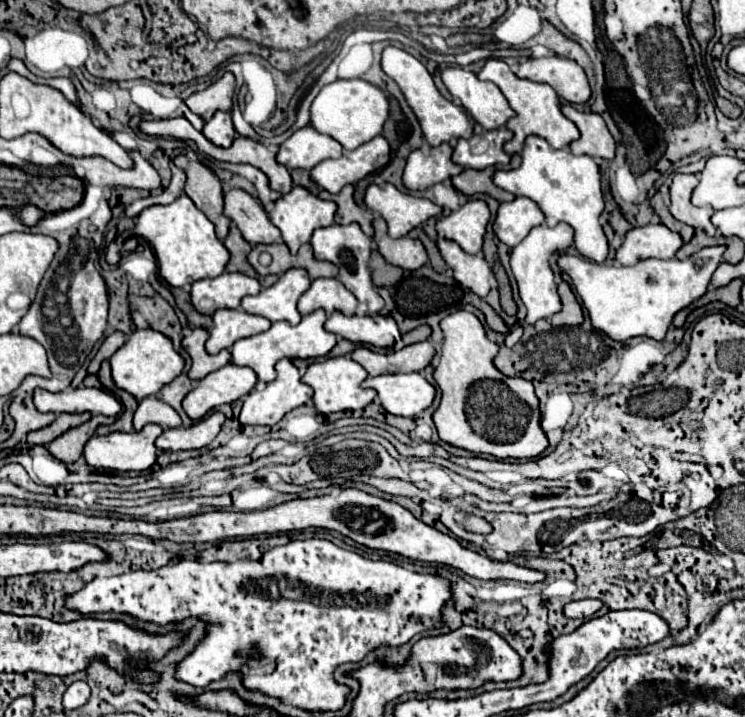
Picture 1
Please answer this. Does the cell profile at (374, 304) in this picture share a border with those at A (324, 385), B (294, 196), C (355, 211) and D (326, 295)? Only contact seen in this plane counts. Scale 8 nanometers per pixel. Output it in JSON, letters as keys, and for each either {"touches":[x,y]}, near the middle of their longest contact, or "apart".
{"A":"apart","B":{"touches":[320,227]},"C":{"touches":[346,224]},"D":{"touches":[349,290]}}

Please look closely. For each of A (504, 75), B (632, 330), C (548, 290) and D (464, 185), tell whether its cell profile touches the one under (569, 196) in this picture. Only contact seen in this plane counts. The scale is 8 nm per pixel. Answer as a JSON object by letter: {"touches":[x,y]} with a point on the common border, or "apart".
{"A":{"touches":[543,139]},"B":{"touches":[586,258]},"C":{"touches":[567,225]},"D":{"touches":[499,186]}}

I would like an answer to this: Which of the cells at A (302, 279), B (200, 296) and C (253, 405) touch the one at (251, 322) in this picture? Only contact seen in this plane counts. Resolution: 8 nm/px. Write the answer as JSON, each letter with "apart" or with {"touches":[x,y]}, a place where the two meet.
{"A":{"touches":[255,314]},"B":{"touches":[225,308]},"C":"apart"}

